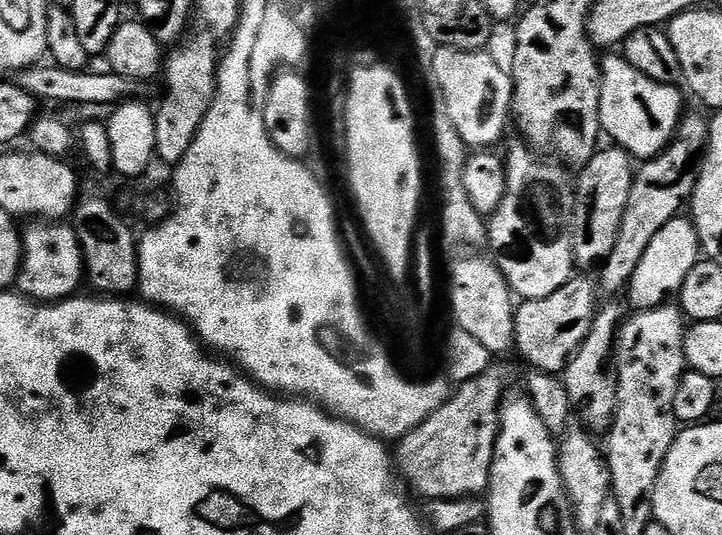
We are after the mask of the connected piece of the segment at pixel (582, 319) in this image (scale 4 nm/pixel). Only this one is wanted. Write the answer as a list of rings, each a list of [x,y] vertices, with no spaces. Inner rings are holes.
[[[581,274],[573,275],[562,290],[554,290],[550,298],[538,298],[537,300],[523,301],[516,310],[516,343],[515,351],[520,351],[520,356],[529,365],[529,369],[537,372],[551,372],[553,374],[563,373],[568,367],[569,360],[575,356],[576,351],[580,349],[581,342],[586,338],[586,334],[592,329],[592,323],[598,311],[596,304],[596,292],[598,296],[598,284],[595,279],[587,280]]]

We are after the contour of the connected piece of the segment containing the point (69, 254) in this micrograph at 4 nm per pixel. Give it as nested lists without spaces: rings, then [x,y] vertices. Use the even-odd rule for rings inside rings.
[[[32,222],[22,232],[24,259],[20,261],[20,273],[16,276],[15,291],[37,304],[57,304],[59,300],[70,300],[86,280],[84,251],[79,234],[68,222]]]

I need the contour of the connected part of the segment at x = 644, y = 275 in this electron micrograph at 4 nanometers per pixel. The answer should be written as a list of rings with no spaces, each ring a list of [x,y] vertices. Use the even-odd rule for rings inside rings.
[[[677,218],[666,222],[650,246],[646,246],[646,254],[642,254],[642,262],[638,262],[638,270],[634,270],[634,278],[626,289],[627,303],[633,304],[633,309],[656,308],[665,303],[671,294],[679,293],[680,287],[686,282],[686,274],[694,270],[694,266],[702,259],[702,249],[698,230],[692,225],[691,219]]]

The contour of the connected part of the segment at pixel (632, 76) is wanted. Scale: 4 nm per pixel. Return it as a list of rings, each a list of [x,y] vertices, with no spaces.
[[[608,54],[600,66],[600,127],[617,148],[624,148],[637,161],[657,156],[672,141],[680,117],[686,111],[685,93],[674,84],[659,84],[630,66],[623,55]]]

